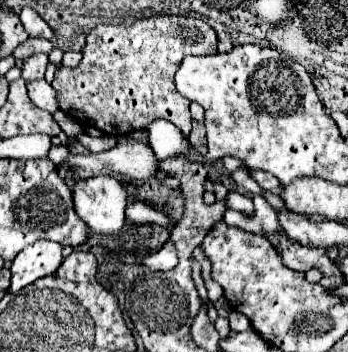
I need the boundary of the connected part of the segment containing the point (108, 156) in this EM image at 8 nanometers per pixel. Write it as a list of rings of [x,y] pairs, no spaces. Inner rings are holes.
[[[121,136],[117,138],[115,148],[87,156],[71,154],[69,160],[59,168],[61,170],[81,168],[85,174],[93,176],[111,174],[111,176],[127,176],[131,180],[149,180],[157,176],[159,160],[147,142]]]

